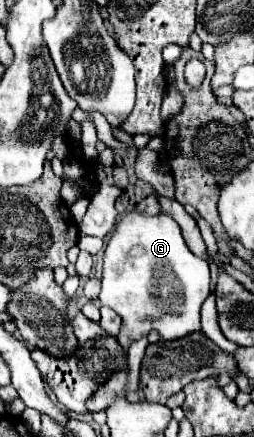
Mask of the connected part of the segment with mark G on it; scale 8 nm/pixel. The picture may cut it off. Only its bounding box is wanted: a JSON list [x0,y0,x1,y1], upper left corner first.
[99,209,209,357]

